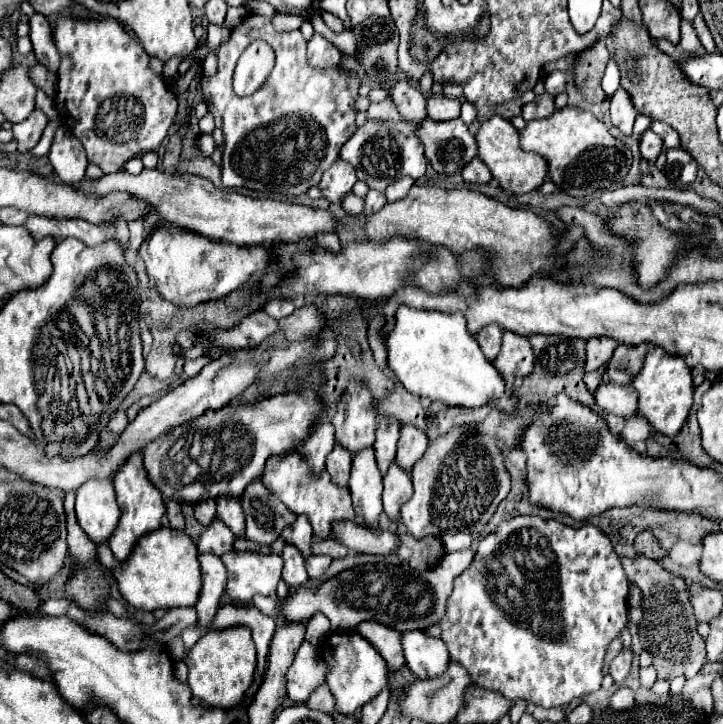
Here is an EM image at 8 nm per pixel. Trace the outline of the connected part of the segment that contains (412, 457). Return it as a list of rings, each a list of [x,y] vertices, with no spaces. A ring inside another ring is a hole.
[[[402,426],[396,454],[398,466],[410,472],[412,464],[416,464],[422,458],[426,448],[428,448],[428,436],[424,430],[418,430],[416,426]]]

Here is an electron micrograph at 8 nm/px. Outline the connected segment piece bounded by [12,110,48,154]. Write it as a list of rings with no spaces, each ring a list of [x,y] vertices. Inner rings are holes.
[[[34,110],[32,116],[28,116],[28,120],[14,124],[12,132],[14,132],[14,138],[18,140],[18,152],[24,154],[24,152],[32,150],[38,144],[46,124],[48,124],[48,118],[42,110]]]

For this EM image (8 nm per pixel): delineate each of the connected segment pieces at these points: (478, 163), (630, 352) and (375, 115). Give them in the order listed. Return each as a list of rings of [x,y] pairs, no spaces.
[[[474,158],[470,164],[464,166],[462,178],[464,178],[466,182],[472,182],[472,184],[486,184],[486,182],[490,182],[492,174],[490,174],[488,166],[486,166],[480,158]]]
[[[620,344],[614,350],[612,360],[608,364],[610,380],[616,384],[630,384],[636,378],[636,374],[640,372],[646,352],[648,352],[648,344],[638,344],[638,346]]]
[[[386,98],[378,104],[370,104],[366,110],[368,120],[400,120],[404,122],[404,118],[396,112],[396,106],[392,104],[392,98]]]

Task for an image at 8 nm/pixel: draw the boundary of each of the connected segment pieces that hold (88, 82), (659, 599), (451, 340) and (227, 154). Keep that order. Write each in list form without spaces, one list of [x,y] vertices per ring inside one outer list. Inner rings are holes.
[[[70,14],[58,16],[54,40],[62,54],[62,64],[58,70],[56,108],[60,120],[64,120],[72,134],[84,144],[88,160],[92,164],[98,164],[104,174],[112,174],[122,170],[122,166],[130,158],[148,150],[156,150],[174,122],[178,100],[164,78],[150,68],[150,56],[144,52],[142,44],[136,38],[130,38],[118,20],[106,16],[82,20]]]
[[[622,556],[622,564],[628,580],[632,580],[642,590],[644,616],[638,624],[638,636],[642,640],[642,648],[654,656],[658,678],[672,680],[676,676],[696,676],[706,662],[706,648],[704,638],[696,630],[696,616],[688,600],[688,584],[680,576],[664,570],[656,560]]]
[[[400,306],[396,324],[384,344],[388,364],[396,372],[396,378],[416,396],[428,396],[430,400],[440,400],[448,406],[492,406],[504,414],[514,414],[518,408],[518,398],[512,390],[506,392],[500,370],[486,360],[476,338],[466,330],[466,320],[460,312],[448,314]]]
[[[258,14],[246,16],[244,22],[232,30],[228,42],[220,44],[218,72],[202,80],[202,94],[206,98],[212,98],[214,108],[222,116],[222,128],[226,134],[226,150],[222,156],[222,184],[226,188],[250,188],[288,196],[300,196],[308,192],[310,186],[316,186],[320,182],[322,172],[338,158],[340,148],[356,130],[354,100],[358,98],[358,88],[360,80],[354,72],[342,68],[312,68],[306,58],[306,40],[300,30],[278,32],[272,24],[272,18]],[[254,40],[264,40],[274,48],[276,64],[270,72],[270,78],[254,94],[242,98],[232,90],[232,74],[242,50]]]

